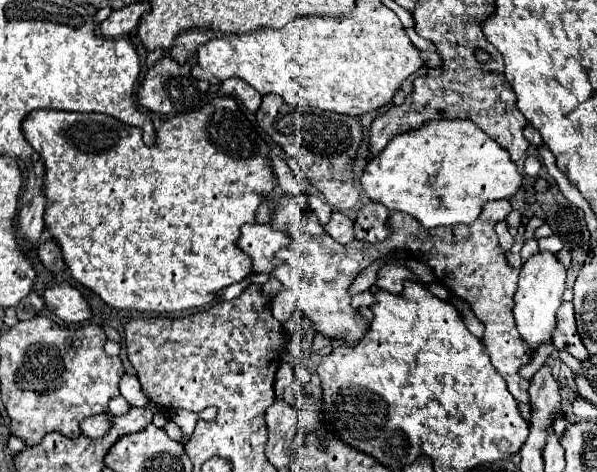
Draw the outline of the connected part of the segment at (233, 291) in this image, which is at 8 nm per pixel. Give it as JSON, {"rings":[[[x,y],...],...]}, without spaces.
{"rings":[[[246,277],[242,283],[234,283],[234,285],[230,285],[230,287],[226,287],[222,293],[218,293],[218,299],[222,299],[222,301],[230,301],[230,299],[234,299],[234,297],[238,297],[246,287],[250,287],[252,285],[252,279],[250,277]]]}

